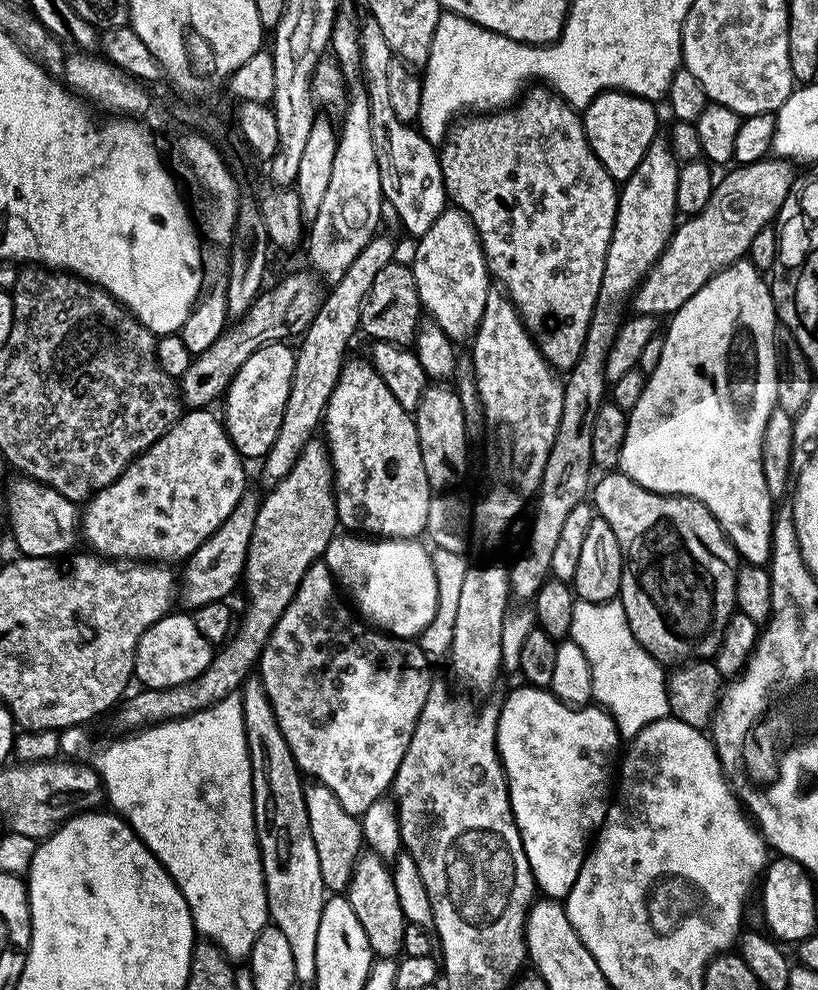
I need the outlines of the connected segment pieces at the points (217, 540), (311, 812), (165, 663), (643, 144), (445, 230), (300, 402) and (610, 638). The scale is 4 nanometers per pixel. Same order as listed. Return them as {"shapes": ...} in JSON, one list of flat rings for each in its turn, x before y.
{"shapes":[[[245,490,238,506,230,510,226,522,222,522,222,526,218,526,218,530,214,530,214,534,210,534,210,538,206,538,206,542,202,542,202,546,198,546,198,550,183,561,184,573,181,571,178,576,178,604,184,607,181,609,194,610,210,602,227,601,228,595,241,587,250,550,250,534,254,534,261,499,261,493]],[[315,782,305,783,306,818,310,818,310,834,314,837,314,849,318,854,319,869,325,889,332,894,347,893,348,883,354,874,354,866,366,845,360,817,352,816,342,802,330,790,330,786,322,786]],[[169,614,154,622,138,642,134,676,137,681,141,680,144,688,169,688,178,686,178,682,198,678,213,658,213,645,198,634,198,626,194,626,191,615,176,615]],[[601,92,583,109,582,119,586,138,590,142,590,150,602,162,602,166,610,173,613,180,623,182,638,170,638,162,646,154,652,140,657,139,656,107,650,100,641,96,632,96,628,92]],[[455,206,445,207,443,214,426,230,424,236,415,241,416,253,410,259,414,282,418,286,418,298,421,309,434,321,454,342,467,341,476,335,478,322,482,322,482,309,486,307,486,294,490,287,488,267,484,261,484,251,476,236,476,227,469,222,467,214]],[[377,234,370,242,366,242,362,254,358,254,358,258,350,262,346,274,342,274,342,278,338,278,338,282,327,289,317,316,299,337,300,348,295,349,296,362,290,384,290,398,286,400,282,426,278,426,278,438,274,438,274,446,270,446,270,450,262,458,264,476,269,482,286,478,286,474,294,470,294,462,298,462,302,450,317,435,324,419,324,411,330,402,330,394,334,394,334,386,346,363,344,351,347,350,352,335,357,335,360,312,368,299,368,291,372,289,374,278,378,278,382,266,393,263,395,256,392,255,395,252,391,238,383,234]],[[577,599,574,606,570,640,581,648,589,662,593,680,592,700,605,712,612,715,616,729,620,732,621,741,632,740,643,728,650,726,650,722,658,722,669,716,668,699,666,698,668,682,665,669,660,661,654,660,652,655,640,645,638,638,634,638,630,626,626,622,626,610,620,605,619,599,606,602]]]}

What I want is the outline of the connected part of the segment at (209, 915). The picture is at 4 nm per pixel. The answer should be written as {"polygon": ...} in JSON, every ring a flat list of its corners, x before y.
{"polygon":[[231,692,222,702,202,710,198,714,190,714,181,720,167,720,165,724,150,724,131,734,124,734,121,740,112,740,96,756,94,767,100,780,104,783,104,794,107,803,119,815,127,820,135,830,140,841,158,858,161,866,170,874,170,878,182,890,182,900,186,902,190,923,205,940,211,940,233,962,247,961,254,950,254,942,269,927,270,919,267,906,267,888,264,885,263,862,260,847,256,841,256,823,254,822,254,798,252,797,252,775,250,774,250,754,246,746,246,726,242,722,242,698,239,692]]}

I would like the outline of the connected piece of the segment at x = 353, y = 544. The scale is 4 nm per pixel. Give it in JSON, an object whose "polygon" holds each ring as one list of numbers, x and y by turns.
{"polygon":[[337,534,329,542,322,560,331,570,337,585,352,595,355,611,371,627,387,632,389,636,416,638,422,630,426,630,426,626,430,626,430,618,434,618,434,610,438,606,438,582,434,582,432,557,429,549,424,549,420,543,419,539,385,540,365,538,360,534]]}

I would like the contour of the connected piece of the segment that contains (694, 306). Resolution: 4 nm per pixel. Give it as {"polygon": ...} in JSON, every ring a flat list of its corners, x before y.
{"polygon":[[745,258,738,261,737,264,732,264,726,270,722,270,714,278,710,278,710,282,706,282,706,286,702,286,702,290,698,290,698,294,694,294,694,298,690,298,690,302,682,305,677,312,672,313,668,324,668,336,663,337,664,345,662,346,662,358,658,358,658,366,653,372,647,373,644,389,642,390,642,398,638,398,638,406,634,406,632,411,628,413,628,429,626,430,626,438,622,442,622,454,620,455,620,462,618,465,619,471,623,472,625,476,629,476,634,482,638,482,638,486,642,486,651,492,663,492,666,496,689,496,691,500,696,500,700,504,706,506,706,510,710,510,710,514,722,526,722,530,728,535,729,542,736,547,736,555,741,561,750,564,767,565,772,558,772,522,774,519,774,501,770,490,766,490,766,474,762,474,762,444,764,442,764,435,766,434,766,426,770,422,770,414,776,406,776,395,778,394,778,374,776,373,776,343,774,342,774,330,778,323,776,314,776,307,772,301,772,289,769,281,762,277,761,269,755,268,752,261]]}

